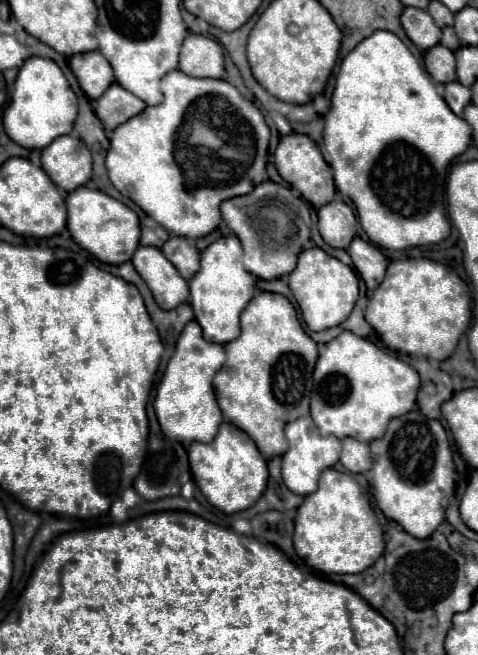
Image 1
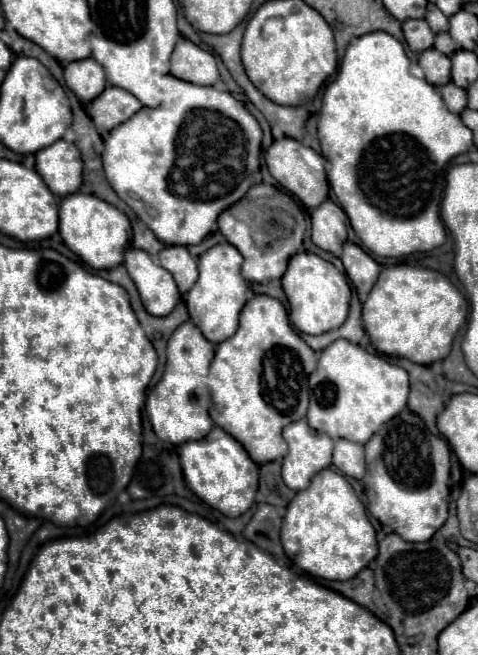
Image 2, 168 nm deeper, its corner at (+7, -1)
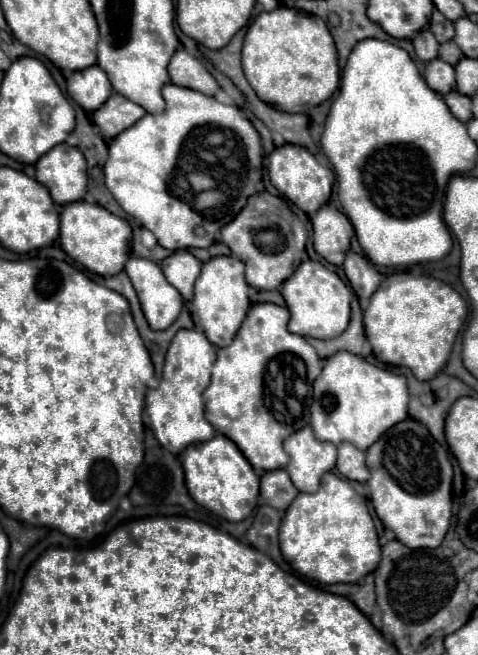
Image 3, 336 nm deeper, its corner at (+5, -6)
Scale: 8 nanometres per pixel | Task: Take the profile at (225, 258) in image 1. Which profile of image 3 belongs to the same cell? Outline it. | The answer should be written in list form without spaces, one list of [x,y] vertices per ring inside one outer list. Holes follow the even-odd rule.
[[[215,256],[203,264],[201,274],[195,282],[191,314],[197,320],[195,328],[201,330],[211,344],[229,346],[249,306],[251,306],[251,300],[249,300],[249,284],[245,282],[245,266],[237,256]]]

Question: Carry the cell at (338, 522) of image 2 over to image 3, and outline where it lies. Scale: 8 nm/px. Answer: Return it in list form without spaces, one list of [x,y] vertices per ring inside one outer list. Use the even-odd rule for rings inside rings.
[[[333,472],[323,474],[321,486],[315,494],[299,494],[295,502],[285,512],[285,518],[279,528],[279,542],[281,542],[281,554],[283,558],[299,572],[313,580],[319,580],[321,584],[339,584],[339,582],[357,582],[369,572],[373,572],[381,558],[381,546],[377,540],[377,532],[373,526],[373,520],[367,510],[367,500],[357,494],[349,480],[335,476]]]

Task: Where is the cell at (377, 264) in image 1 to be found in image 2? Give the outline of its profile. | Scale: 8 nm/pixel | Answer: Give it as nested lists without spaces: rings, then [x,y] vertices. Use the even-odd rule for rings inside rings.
[[[349,241],[343,245],[341,261],[343,261],[343,267],[345,267],[347,277],[351,279],[351,283],[357,289],[359,301],[363,303],[365,297],[369,295],[371,287],[375,285],[381,267],[361,247],[357,247],[355,243],[349,243]]]

